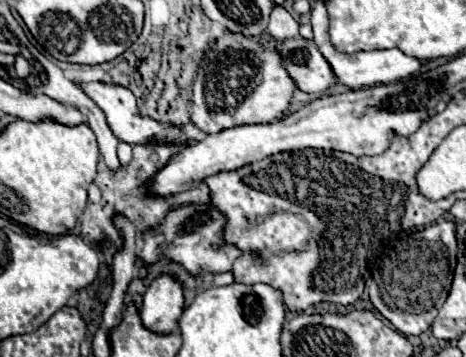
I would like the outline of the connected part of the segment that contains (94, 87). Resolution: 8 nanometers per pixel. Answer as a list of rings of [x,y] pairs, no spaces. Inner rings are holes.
[[[76,82],[78,88],[96,102],[96,106],[106,114],[106,122],[110,126],[110,130],[114,132],[114,136],[122,142],[128,142],[128,144],[146,144],[150,140],[166,140],[166,142],[178,142],[182,146],[186,144],[194,144],[196,140],[190,140],[178,126],[172,126],[172,124],[160,124],[148,116],[140,116],[136,110],[136,96],[124,88],[124,86],[118,86],[118,84],[106,84],[106,82]]]

